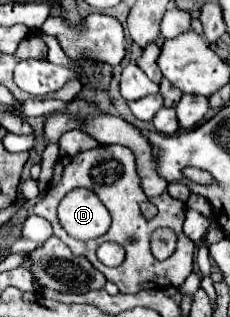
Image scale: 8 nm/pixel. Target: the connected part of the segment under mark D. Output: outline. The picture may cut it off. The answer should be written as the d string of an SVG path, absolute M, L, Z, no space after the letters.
M74 188L58 206L60 224L72 238L94 240L110 228L110 214L92 190Z

